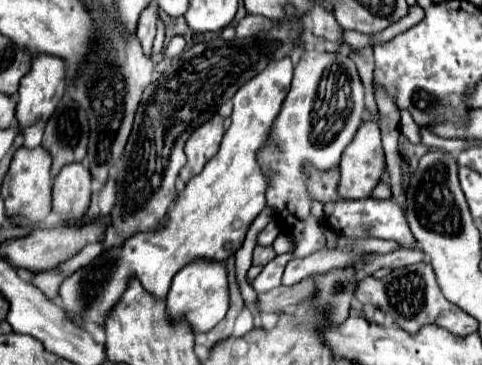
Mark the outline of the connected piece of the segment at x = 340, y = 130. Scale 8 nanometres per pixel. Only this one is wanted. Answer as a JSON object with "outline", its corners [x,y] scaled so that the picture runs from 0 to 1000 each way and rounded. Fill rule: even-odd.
{"outline":[[[635,134],[610,189],[610,222],[598,249],[598,271],[589,271],[585,282],[552,397],[531,425],[539,458],[544,441],[556,441],[556,458],[548,468],[556,490],[556,567],[573,573],[573,600],[581,622],[606,644],[614,682],[610,693],[577,699],[556,726],[548,726],[544,748],[523,770],[531,803],[581,786],[589,732],[602,710],[643,699],[647,688],[664,688],[676,677],[664,611],[643,584],[647,545],[643,534],[635,534],[635,479],[627,479],[627,452],[651,447],[660,463],[701,458],[710,414],[751,342],[755,299],[755,233],[734,184],[734,167],[710,140],[685,145]]]}

